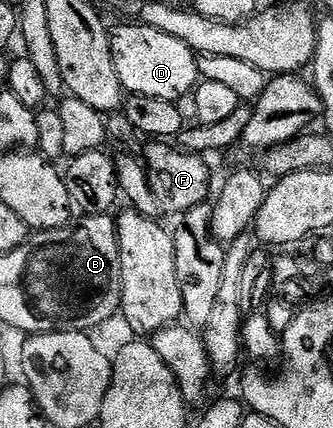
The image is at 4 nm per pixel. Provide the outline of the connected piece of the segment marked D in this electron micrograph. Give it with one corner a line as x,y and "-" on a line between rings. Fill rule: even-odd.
144,24
137,26
113,26
109,43
114,57
115,72
118,73
122,88
129,94
155,96
159,100
178,102
185,94
193,93
199,81
199,58
183,40
159,32

